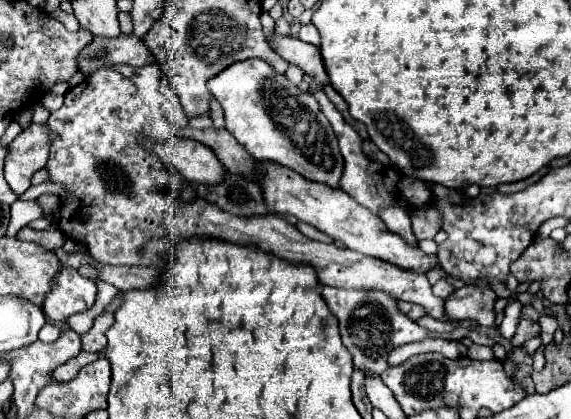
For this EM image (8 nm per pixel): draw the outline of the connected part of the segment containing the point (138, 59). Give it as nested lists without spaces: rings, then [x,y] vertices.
[[[133,34],[119,36],[117,40],[93,40],[83,48],[79,56],[79,70],[89,76],[93,70],[103,68],[105,64],[129,64],[129,66],[147,66],[153,62],[151,50],[143,40],[137,40]]]

